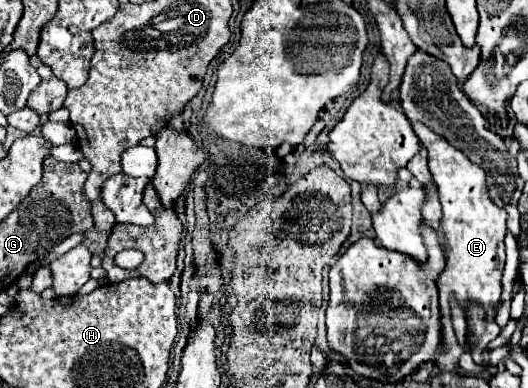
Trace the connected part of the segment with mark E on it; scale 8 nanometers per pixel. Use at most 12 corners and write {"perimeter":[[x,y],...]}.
{"perimeter":[[422,122],[448,246],[438,276],[442,354],[454,370],[470,352],[454,336],[448,298],[502,294],[506,212],[486,170]]}

